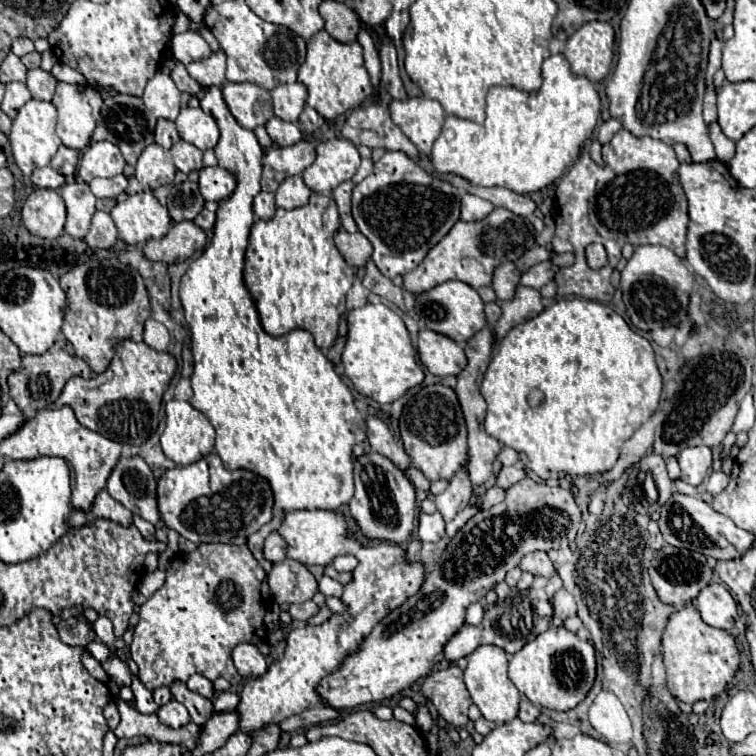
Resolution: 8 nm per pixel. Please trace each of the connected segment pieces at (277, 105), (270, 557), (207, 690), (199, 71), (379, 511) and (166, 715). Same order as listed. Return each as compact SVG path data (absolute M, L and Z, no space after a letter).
M297 81L295 83L283 83L271 91L271 97L273 97L275 115L283 121L297 123L303 107L305 107L307 87L303 83L297 83Z
M273 531L265 539L265 559L271 563L279 563L285 559L285 555L287 555L287 543L277 531Z
M193 675L193 677L189 677L187 687L189 687L191 691L195 691L195 693L207 697L207 699L213 699L213 697L215 697L213 683L211 683L207 677L203 677L203 675Z
M217 51L203 61L189 63L187 73L203 87L225 85L225 53Z
M369 451L355 461L353 475L355 475L355 495L353 503L349 501L349 509L361 531L369 539L407 543L407 539L413 533L415 513L417 513L413 483L391 459L375 451Z
M171 699L167 705L163 705L163 707L159 709L157 717L159 717L159 721L161 721L163 725L167 725L167 727L171 727L171 729L183 727L183 725L187 725L187 723L191 721L185 705L181 705L181 703L175 701L175 699Z

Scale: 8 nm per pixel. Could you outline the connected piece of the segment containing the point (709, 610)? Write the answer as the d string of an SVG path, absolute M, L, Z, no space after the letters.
M717 583L707 585L699 593L695 607L699 609L703 621L711 627L717 627L717 629L729 631L737 619L735 599L731 597L731 593L723 585L717 585Z

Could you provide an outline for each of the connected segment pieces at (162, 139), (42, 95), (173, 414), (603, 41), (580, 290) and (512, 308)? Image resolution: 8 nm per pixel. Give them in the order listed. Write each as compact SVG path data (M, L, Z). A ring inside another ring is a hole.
M159 119L157 127L155 127L155 143L161 145L163 149L169 149L177 141L179 141L179 135L177 135L175 123L167 121L167 119Z
M33 69L27 75L27 87L33 95L33 99L41 99L41 101L51 101L53 93L55 93L55 77L51 73L45 73L43 69Z
M171 399L165 411L167 427L161 435L161 447L167 459L177 465L191 465L213 451L215 429L201 411L179 399Z
M589 21L583 27L579 27L565 45L563 55L567 57L569 65L571 65L571 73L575 77L587 77L589 81L603 81L607 77L607 73L611 71L613 65L613 41L615 41L615 33L613 27L605 21Z
M621 129L613 135L609 145L603 145L603 161L605 165L599 167L593 163L587 151L581 153L581 157L575 161L571 171L567 171L557 189L555 189L555 237L553 237L553 249L555 253L573 253L575 255L575 265L567 269L559 269L555 275L557 281L557 295L577 295L577 297L587 297L593 301L611 301L615 289L609 283L611 271L621 259L621 247L625 243L631 245L663 245L671 249L677 257L685 257L685 233L687 233L687 199L681 189L681 183L677 179L677 169L679 161L675 157L675 151L671 145L657 141L653 137L635 137L631 131ZM591 243L601 243L607 249L607 259L609 263L601 269L591 269L585 259L585 247Z
M517 287L515 299L501 301L499 305L501 305L503 313L501 313L497 325L493 327L497 339L503 339L507 335L507 329L511 329L531 317L537 317L545 309L541 293L531 287Z

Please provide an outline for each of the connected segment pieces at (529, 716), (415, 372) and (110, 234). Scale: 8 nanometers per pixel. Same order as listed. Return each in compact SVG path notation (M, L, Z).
M523 699L519 705L519 719L525 723L533 723L533 721L537 721L537 717L539 717L539 709L531 701Z
M367 303L359 309L351 309L347 315L347 329L347 343L341 361L345 375L361 395L371 397L377 403L393 403L423 381L425 375L415 361L409 331L401 317L387 305Z
M97 211L91 219L91 227L83 241L91 249L111 249L117 243L117 233L115 233L115 223L111 221L109 213Z

